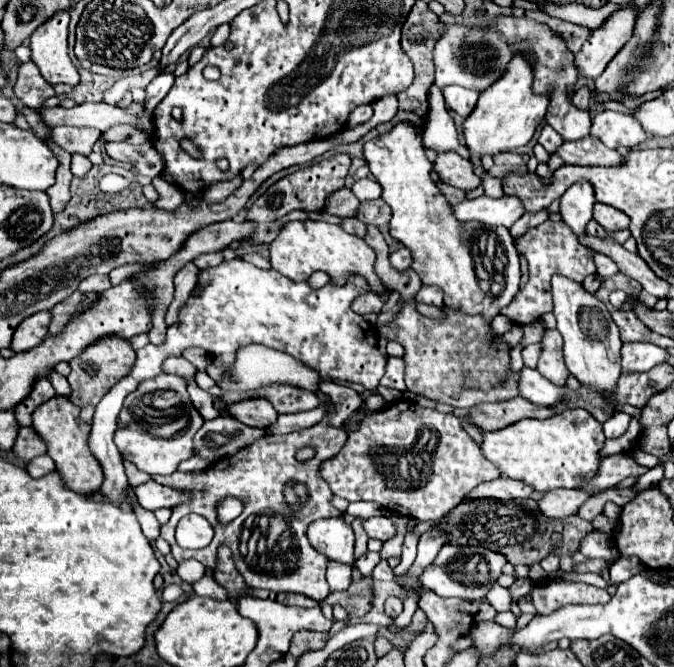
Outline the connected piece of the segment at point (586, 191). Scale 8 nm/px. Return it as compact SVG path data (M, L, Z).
M589 181L573 183L561 197L561 217L573 229L575 235L585 233L585 225L591 219L591 211L595 205L593 185Z

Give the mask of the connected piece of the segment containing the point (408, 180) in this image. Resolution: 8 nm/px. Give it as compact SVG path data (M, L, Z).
M399 123L387 135L377 137L365 145L365 159L371 173L383 187L383 201L393 211L389 233L395 241L403 243L411 251L411 269L421 277L423 285L441 287L445 291L447 307L459 309L469 315L479 313L489 321L499 315L499 311L511 303L519 289L519 255L511 243L507 247L509 263L503 269L503 289L499 293L481 289L481 281L475 275L471 247L465 237L465 225L457 221L457 217L453 215L453 205L445 199L445 195L431 179L433 165L425 157L425 151L421 147L421 133L413 131L409 123Z

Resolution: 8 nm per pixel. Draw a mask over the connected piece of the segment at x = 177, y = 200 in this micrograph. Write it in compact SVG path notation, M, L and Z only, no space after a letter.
M153 179L153 185L155 185L155 189L157 189L159 195L161 195L159 201L155 203L155 207L173 211L173 209L177 209L177 207L183 203L183 195L179 193L179 189L173 187L173 185L169 185L167 181L163 181L163 179Z

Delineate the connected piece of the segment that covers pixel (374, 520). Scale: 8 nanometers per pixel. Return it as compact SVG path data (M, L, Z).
M371 517L363 523L369 537L375 537L379 541L389 541L397 535L397 527L391 523L389 517Z

